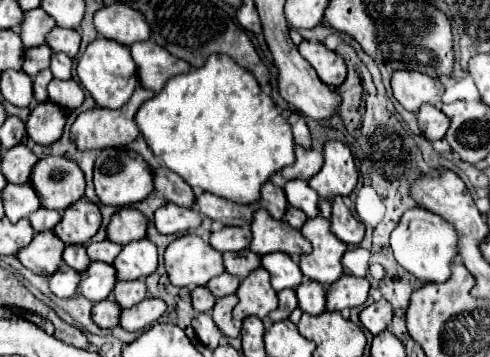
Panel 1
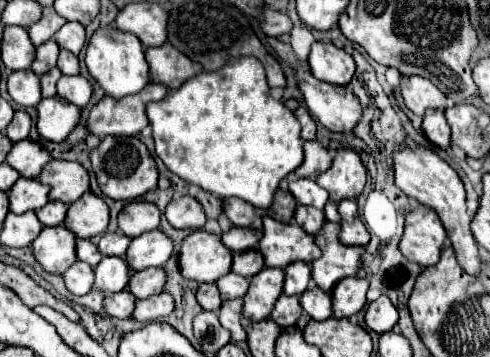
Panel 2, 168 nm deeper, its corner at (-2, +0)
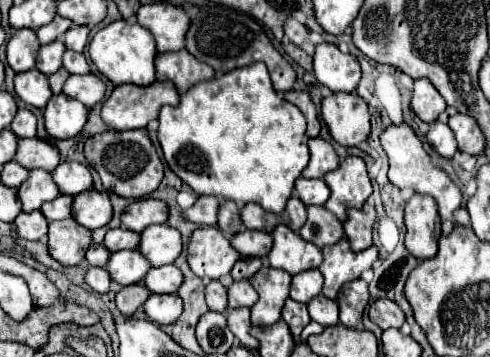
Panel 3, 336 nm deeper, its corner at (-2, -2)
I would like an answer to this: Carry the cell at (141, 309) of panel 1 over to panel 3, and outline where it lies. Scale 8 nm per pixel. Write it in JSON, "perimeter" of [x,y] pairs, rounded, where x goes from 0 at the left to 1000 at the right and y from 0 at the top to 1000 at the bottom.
{"perimeter":[[[310,824],[294,846],[294,874],[310,902],[351,908],[371,880],[371,840],[363,835],[363,824]]]}

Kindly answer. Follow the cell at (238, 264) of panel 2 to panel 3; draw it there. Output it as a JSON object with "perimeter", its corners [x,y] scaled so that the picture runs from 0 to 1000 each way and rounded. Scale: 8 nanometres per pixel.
{"perimeter":[[[490,723],[490,728],[478,739],[469,773],[473,773],[478,784],[510,784],[531,751],[535,751],[535,728],[531,728],[531,723]]]}

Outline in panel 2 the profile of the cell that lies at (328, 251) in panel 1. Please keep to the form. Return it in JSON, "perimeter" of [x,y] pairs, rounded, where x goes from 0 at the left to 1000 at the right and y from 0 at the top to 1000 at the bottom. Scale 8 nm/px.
{"perimeter":[[[665,622],[641,661],[649,695],[657,700],[657,723],[637,734],[637,784],[661,818],[678,818],[698,779],[727,773],[743,711],[739,689],[702,689],[690,672],[690,650],[694,627]]]}

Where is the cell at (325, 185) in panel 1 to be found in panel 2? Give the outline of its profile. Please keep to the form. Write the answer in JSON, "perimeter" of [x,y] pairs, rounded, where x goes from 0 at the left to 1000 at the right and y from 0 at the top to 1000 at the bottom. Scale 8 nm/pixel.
{"perimeter":[[[714,415],[690,420],[678,465],[653,487],[645,510],[673,538],[669,571],[661,583],[665,611],[673,622],[694,622],[694,599],[686,588],[690,566],[702,555],[731,555],[747,515],[747,471],[735,448],[735,431]]]}

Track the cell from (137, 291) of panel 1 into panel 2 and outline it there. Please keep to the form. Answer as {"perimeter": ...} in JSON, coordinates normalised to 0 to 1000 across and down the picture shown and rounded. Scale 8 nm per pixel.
{"perimeter":[[[298,751],[298,756],[286,756],[269,773],[261,812],[278,835],[302,835],[314,824],[327,824],[335,812],[335,796],[339,796],[335,751]]]}

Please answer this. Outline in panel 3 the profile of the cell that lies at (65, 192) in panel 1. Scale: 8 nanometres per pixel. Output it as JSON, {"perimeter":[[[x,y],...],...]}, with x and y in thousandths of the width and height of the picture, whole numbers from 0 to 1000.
{"perimeter":[[[127,454],[106,482],[106,499],[118,515],[122,543],[135,543],[135,549],[155,549],[188,527],[188,487],[180,465],[159,459],[159,454]]]}

